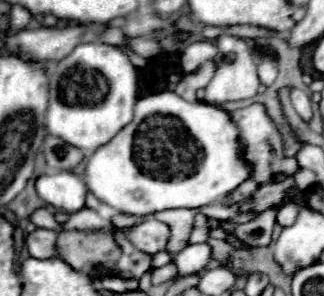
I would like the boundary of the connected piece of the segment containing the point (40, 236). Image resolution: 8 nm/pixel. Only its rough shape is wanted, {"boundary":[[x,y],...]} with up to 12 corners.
{"boundary":[[34,229],[26,237],[32,257],[56,257],[56,231]]}

